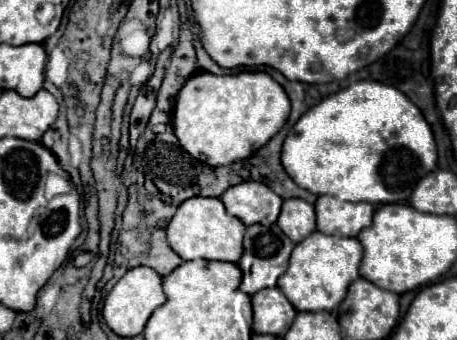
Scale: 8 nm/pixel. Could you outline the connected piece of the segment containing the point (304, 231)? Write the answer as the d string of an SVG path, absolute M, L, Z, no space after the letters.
M289 198L283 202L281 214L277 218L277 226L283 230L287 238L299 244L315 230L315 210L309 202L301 198Z

